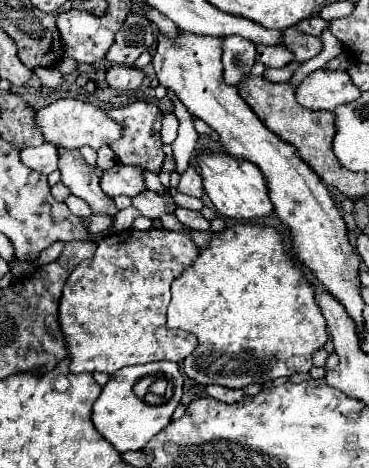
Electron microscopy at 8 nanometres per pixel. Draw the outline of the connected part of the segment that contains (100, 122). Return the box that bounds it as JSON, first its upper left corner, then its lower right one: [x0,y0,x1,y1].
[35,99,123,149]

